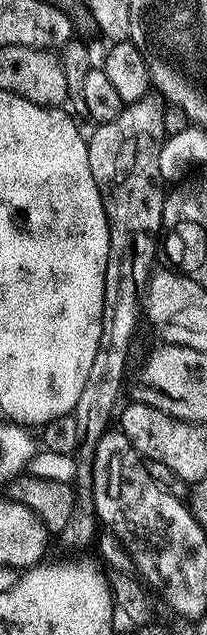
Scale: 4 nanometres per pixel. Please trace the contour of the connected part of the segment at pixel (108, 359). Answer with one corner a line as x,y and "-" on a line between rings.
150,95
139,99
138,101
128,102
122,108
120,115
115,119
111,119
111,123
103,123
97,125
93,132
88,134
87,140
89,143
89,162
91,163
91,175
95,175
95,187
99,187
99,195
103,199
103,211
107,215
107,227
109,228
109,258
107,259
107,275
105,276
105,306
103,307
103,331
99,331
99,347
95,350
95,359
91,363
87,374
87,383
83,386
83,392
79,394
79,403
73,408
73,418
77,424
79,434
79,447
76,451
77,459
77,475
75,478
75,492
77,494
77,505
83,507
92,506
93,504
93,460
95,459
95,447
99,447
99,439
103,439
103,435
110,432
111,425
109,420
114,420
115,410
118,408
117,400
121,397
121,384
125,381
125,368
129,365
129,348
133,345
133,332
137,329
137,320
143,317
143,298
145,296
146,288
149,284
151,274
154,272
155,264
153,260
156,259
157,253
159,257
159,238
163,233
163,226
161,220
163,219
163,207
165,206
165,198
167,196
167,183
162,179
159,171
159,155
161,148
167,136
164,129
164,115
167,108
167,101
160,95

